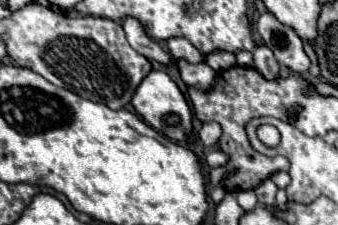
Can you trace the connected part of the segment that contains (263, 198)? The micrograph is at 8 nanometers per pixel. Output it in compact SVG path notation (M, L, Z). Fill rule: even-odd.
M272 179L262 181L254 191L256 191L256 197L258 197L258 203L260 205L266 205L266 207L272 207L274 205L274 197L276 197L278 187L276 187L276 183Z

